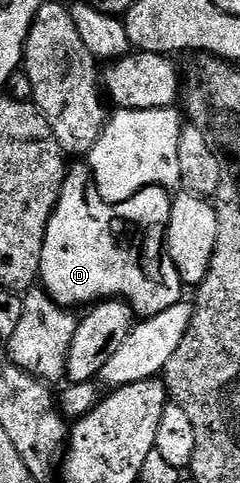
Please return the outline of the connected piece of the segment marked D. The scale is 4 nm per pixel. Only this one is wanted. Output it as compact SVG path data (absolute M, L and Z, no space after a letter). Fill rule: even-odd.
M76 161L68 168L60 200L46 229L42 249L39 282L50 298L62 307L76 309L79 303L95 305L119 299L128 304L137 316L157 315L170 305L181 302L186 285L180 279L174 261L168 256L165 239L172 212L173 196L162 187L148 187L133 199L112 206L99 193L95 177L87 162ZM116 215L125 219L136 231L152 242L156 267L136 267L132 251L116 236Z

